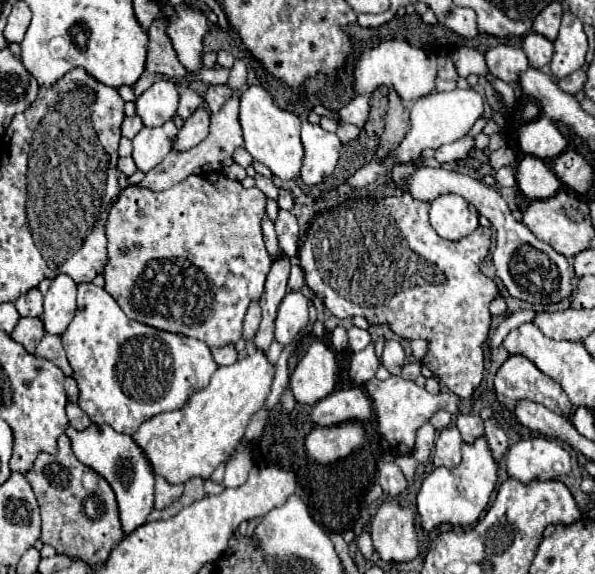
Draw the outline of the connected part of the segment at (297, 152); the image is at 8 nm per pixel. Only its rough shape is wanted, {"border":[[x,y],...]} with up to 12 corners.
{"border":[[262,86],[240,102],[244,148],[280,180],[300,176],[300,118]]}

